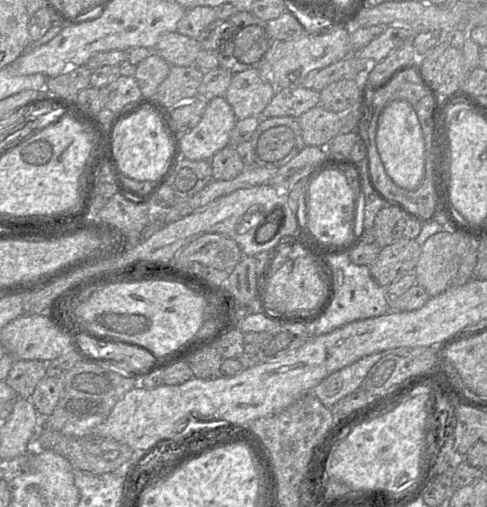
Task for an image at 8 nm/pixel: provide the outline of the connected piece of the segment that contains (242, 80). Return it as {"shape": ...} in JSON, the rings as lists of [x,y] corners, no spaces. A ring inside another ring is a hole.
{"shape":[[[248,69],[232,75],[224,97],[233,108],[237,120],[250,116],[261,118],[262,111],[276,91],[259,70]]]}

